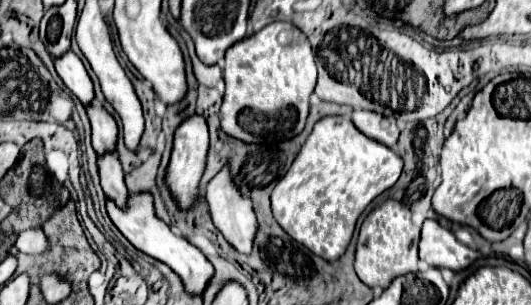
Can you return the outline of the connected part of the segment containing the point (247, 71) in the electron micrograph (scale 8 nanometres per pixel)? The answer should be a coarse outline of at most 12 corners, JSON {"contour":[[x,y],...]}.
{"contour":[[271,23],[225,53],[221,129],[297,137],[317,81],[311,45]]}

